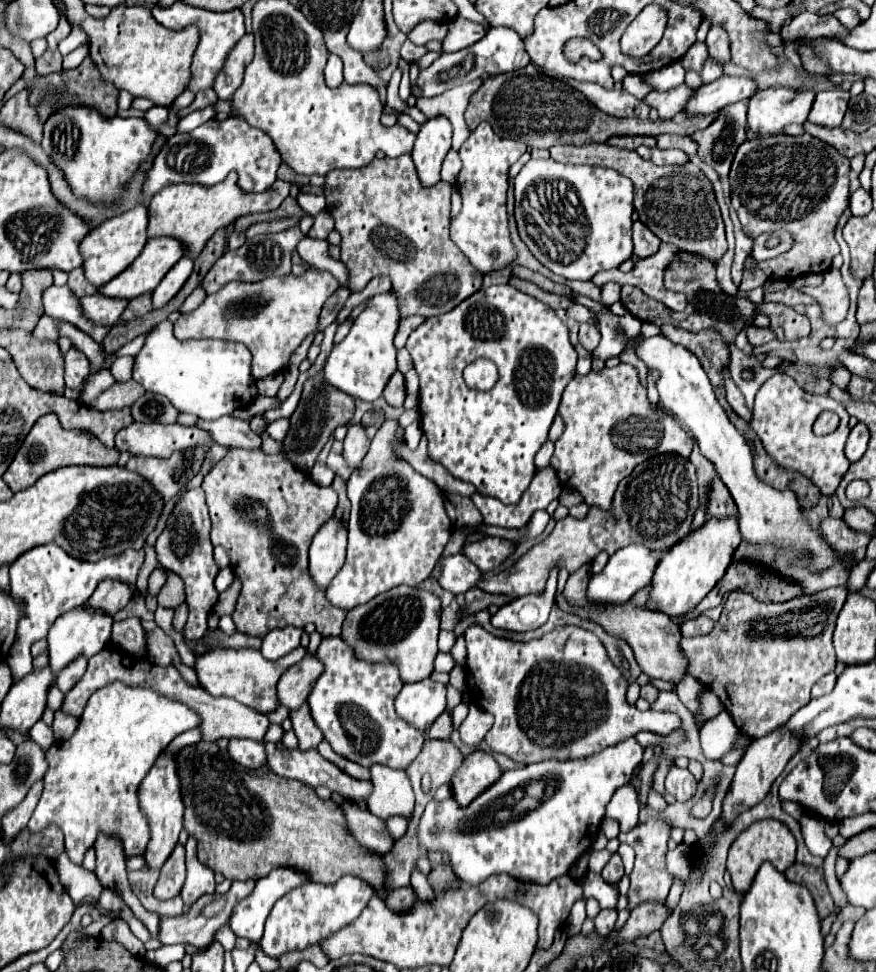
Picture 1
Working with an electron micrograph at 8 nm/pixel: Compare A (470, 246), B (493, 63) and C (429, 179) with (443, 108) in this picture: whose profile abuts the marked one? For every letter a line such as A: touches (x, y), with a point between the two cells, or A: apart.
A: touches (465, 140)
B: touches (448, 89)
C: touches (449, 123)

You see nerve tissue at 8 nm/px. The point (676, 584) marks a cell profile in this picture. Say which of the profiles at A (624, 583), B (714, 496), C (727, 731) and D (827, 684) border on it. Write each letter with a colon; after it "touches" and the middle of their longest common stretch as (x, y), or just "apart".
A: touches (654, 571)
B: touches (723, 517)
C: apart
D: apart

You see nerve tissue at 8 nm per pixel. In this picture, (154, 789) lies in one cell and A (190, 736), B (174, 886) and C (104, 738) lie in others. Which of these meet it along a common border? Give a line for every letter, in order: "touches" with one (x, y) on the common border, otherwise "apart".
A: touches (170, 751)
B: touches (169, 856)
C: touches (142, 807)

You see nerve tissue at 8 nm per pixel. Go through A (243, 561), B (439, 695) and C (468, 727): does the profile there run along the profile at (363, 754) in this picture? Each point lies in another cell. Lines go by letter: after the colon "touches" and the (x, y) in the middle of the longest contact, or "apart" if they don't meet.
A: touches (331, 636)
B: touches (400, 715)
C: apart

